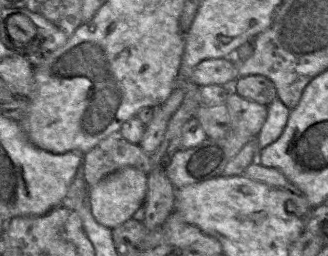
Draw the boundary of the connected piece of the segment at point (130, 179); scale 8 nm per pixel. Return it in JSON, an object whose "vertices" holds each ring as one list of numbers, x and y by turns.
{"vertices":[[134,167,121,168,89,188,91,211,95,220,110,229,133,217,143,206,148,175]]}

